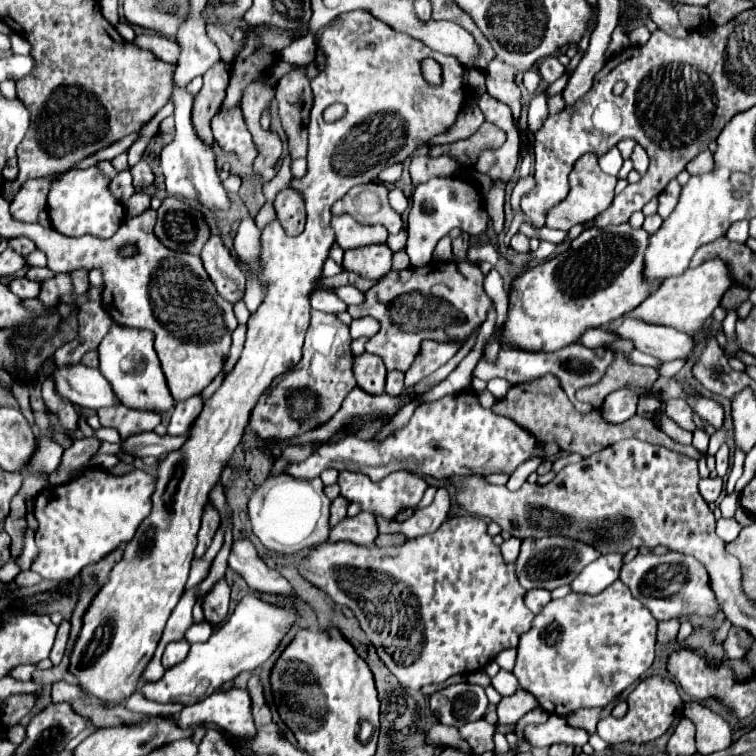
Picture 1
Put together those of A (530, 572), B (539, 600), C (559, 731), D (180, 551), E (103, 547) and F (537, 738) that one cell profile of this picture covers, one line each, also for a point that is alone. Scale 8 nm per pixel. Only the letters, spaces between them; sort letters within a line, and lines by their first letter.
A
B
C F
D
E

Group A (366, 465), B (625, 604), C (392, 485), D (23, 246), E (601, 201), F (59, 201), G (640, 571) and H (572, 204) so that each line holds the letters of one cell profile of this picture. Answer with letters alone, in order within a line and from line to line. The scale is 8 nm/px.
A
B
C
D
E H
F
G

